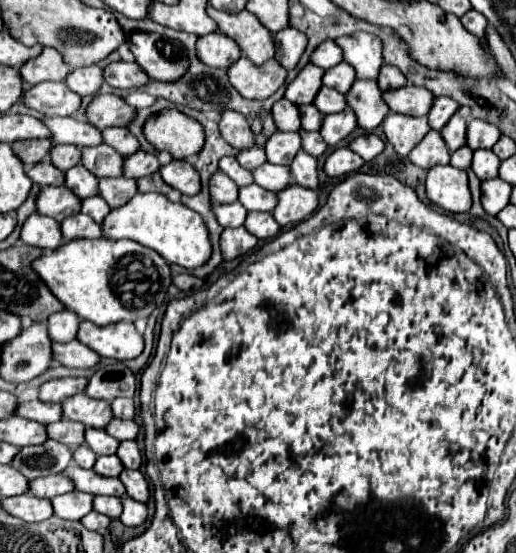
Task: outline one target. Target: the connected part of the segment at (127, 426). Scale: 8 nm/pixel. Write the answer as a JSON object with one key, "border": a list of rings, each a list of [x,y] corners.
{"border":[[[113,419],[111,425],[107,425],[105,429],[109,435],[113,435],[119,441],[125,439],[137,439],[139,435],[139,425],[135,421],[121,421],[121,419]]]}

